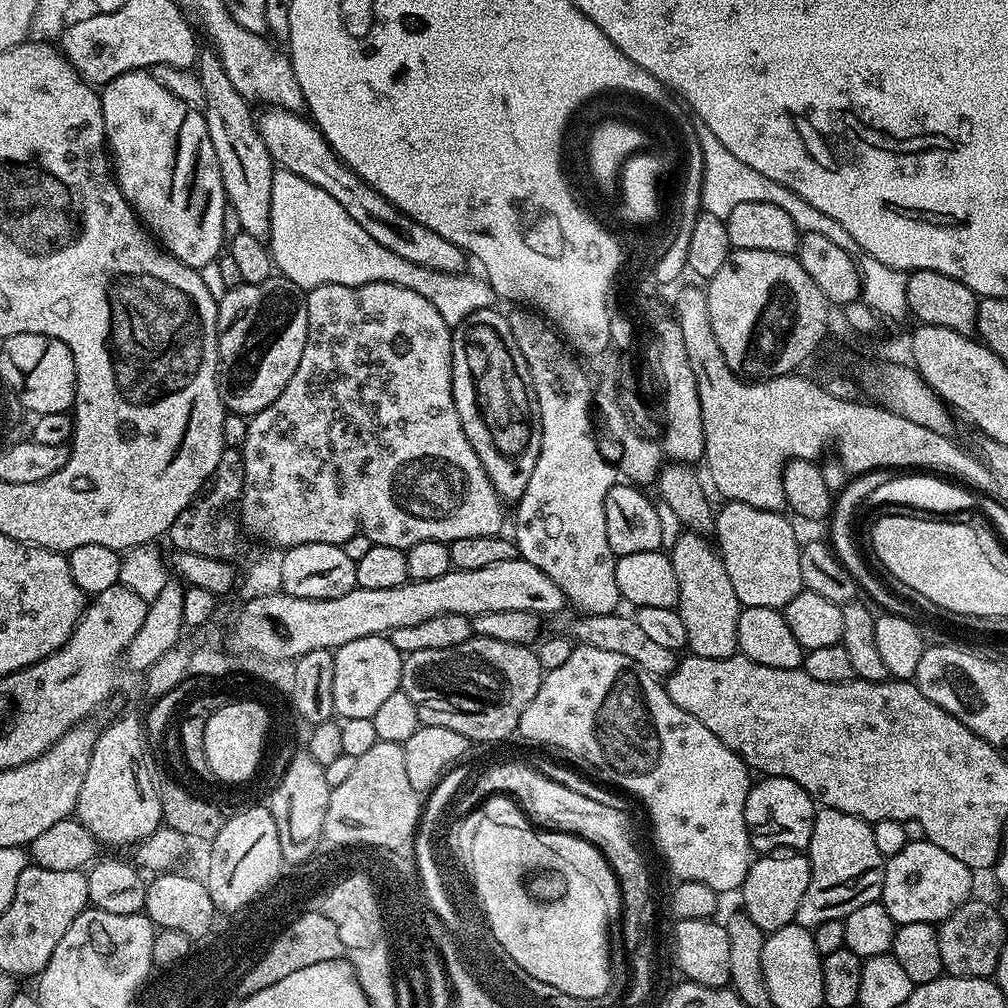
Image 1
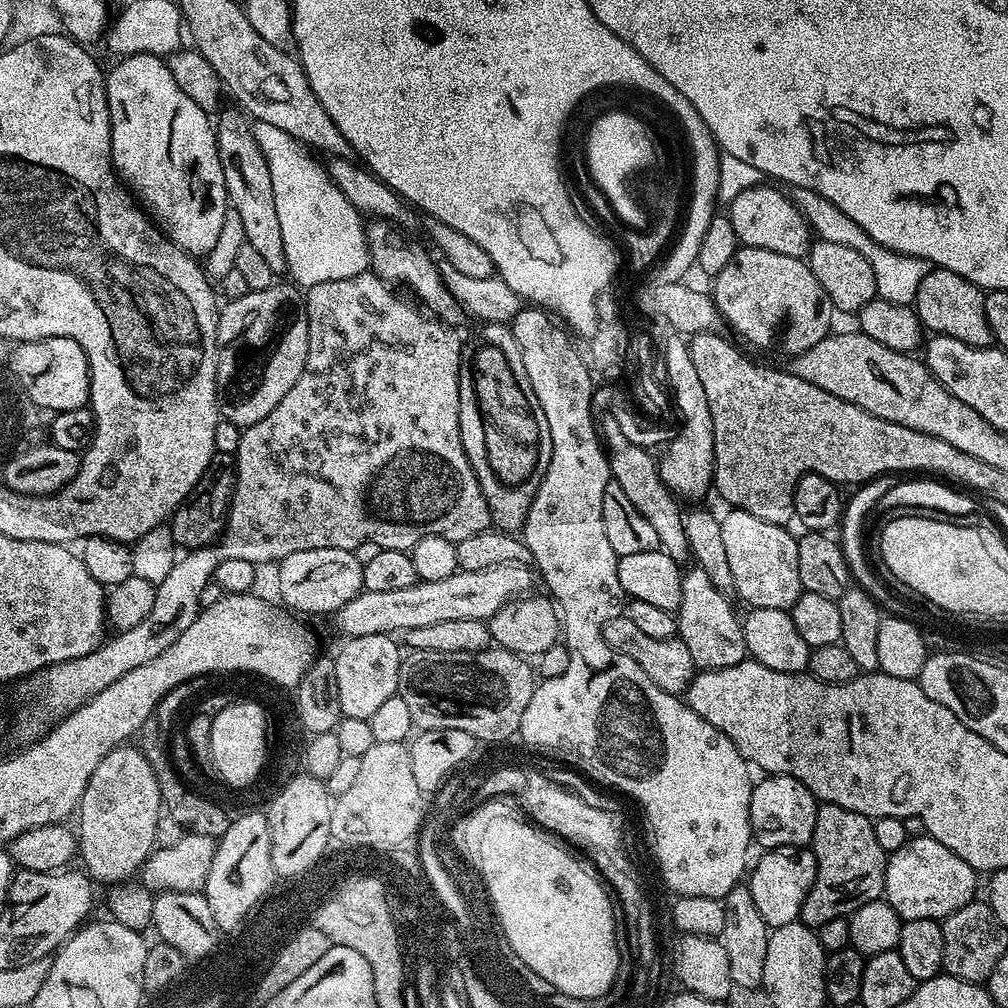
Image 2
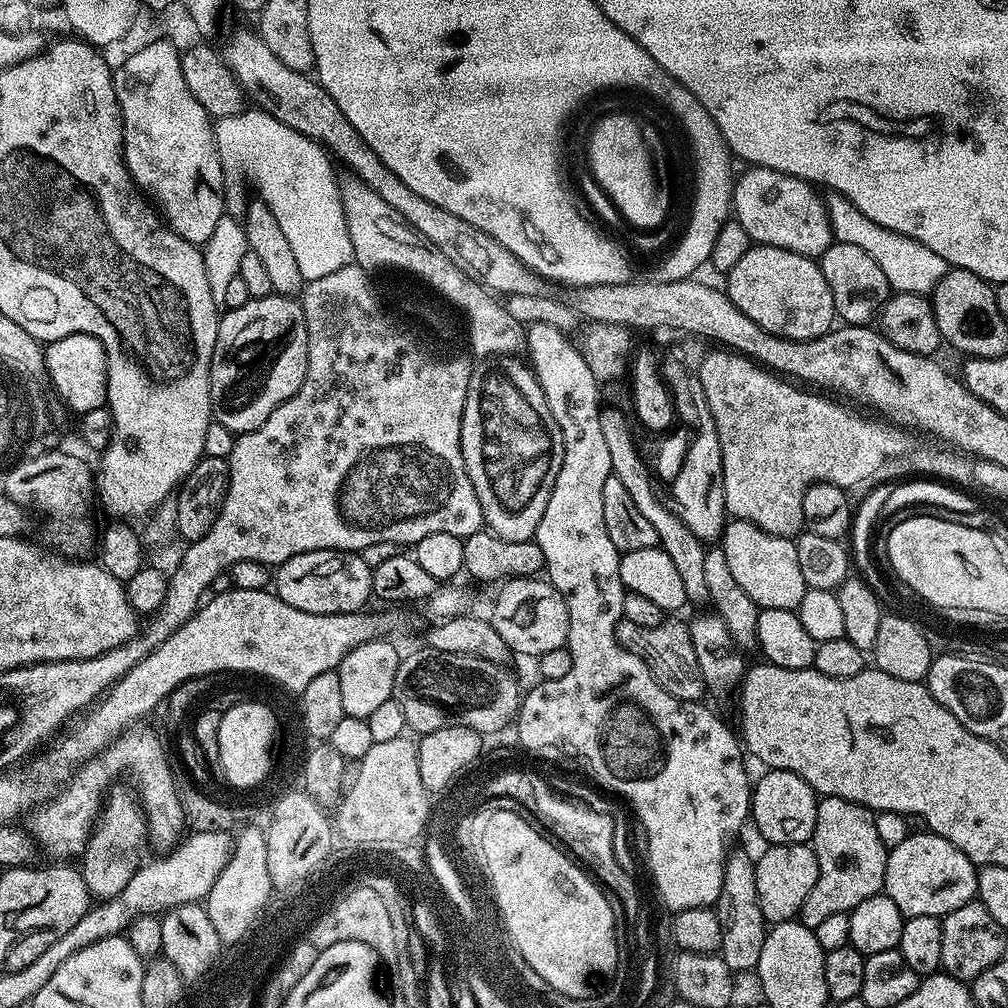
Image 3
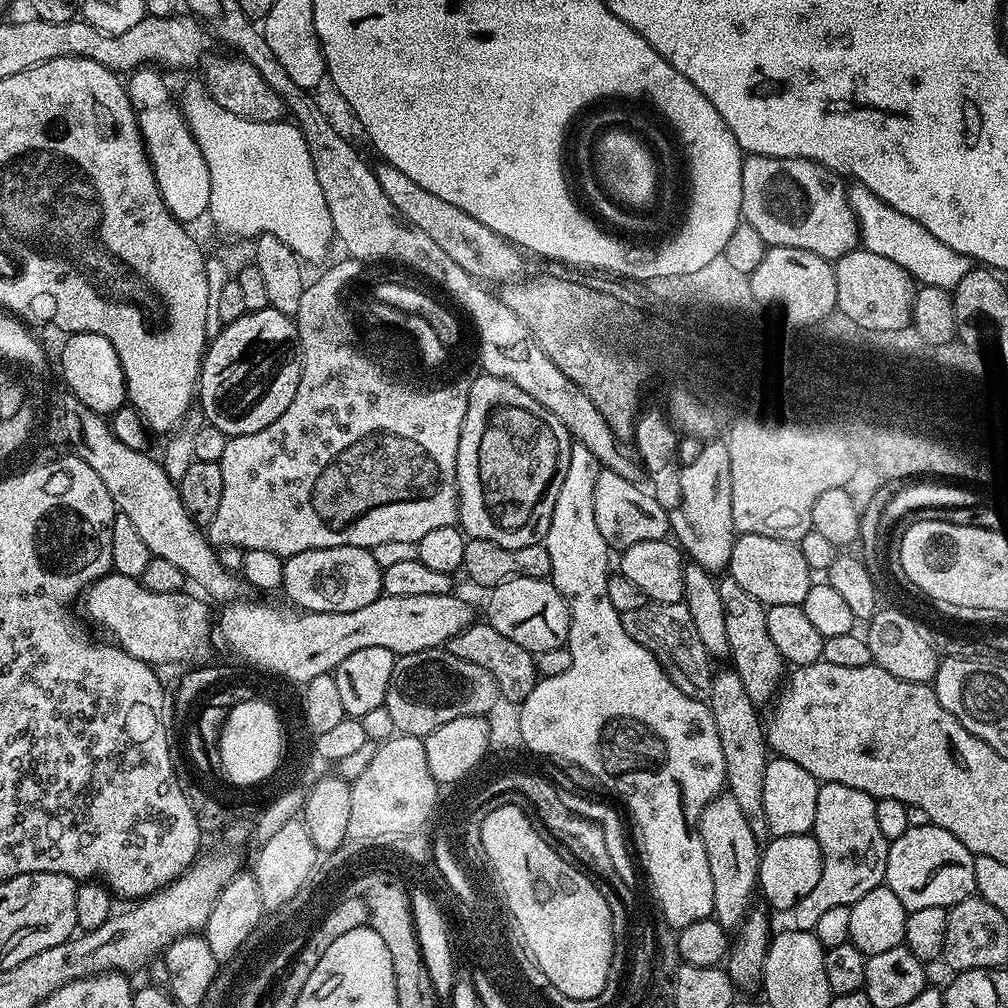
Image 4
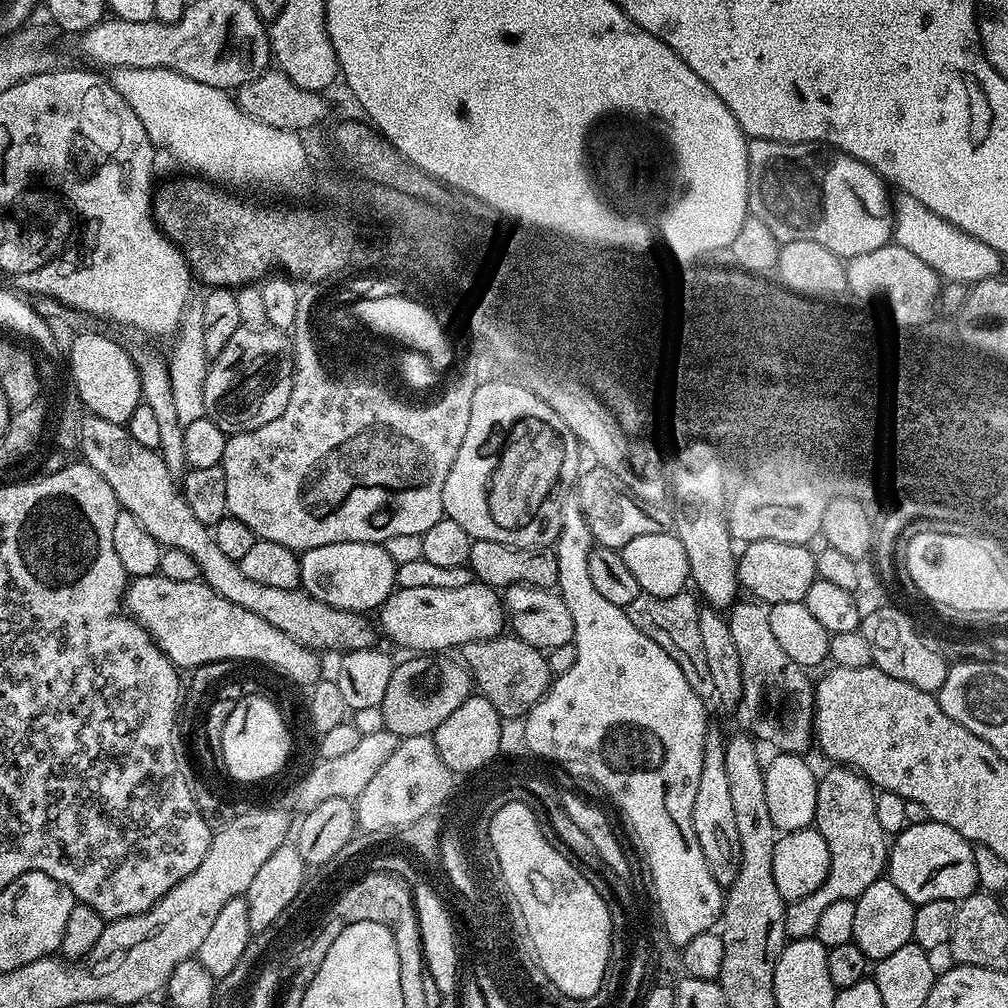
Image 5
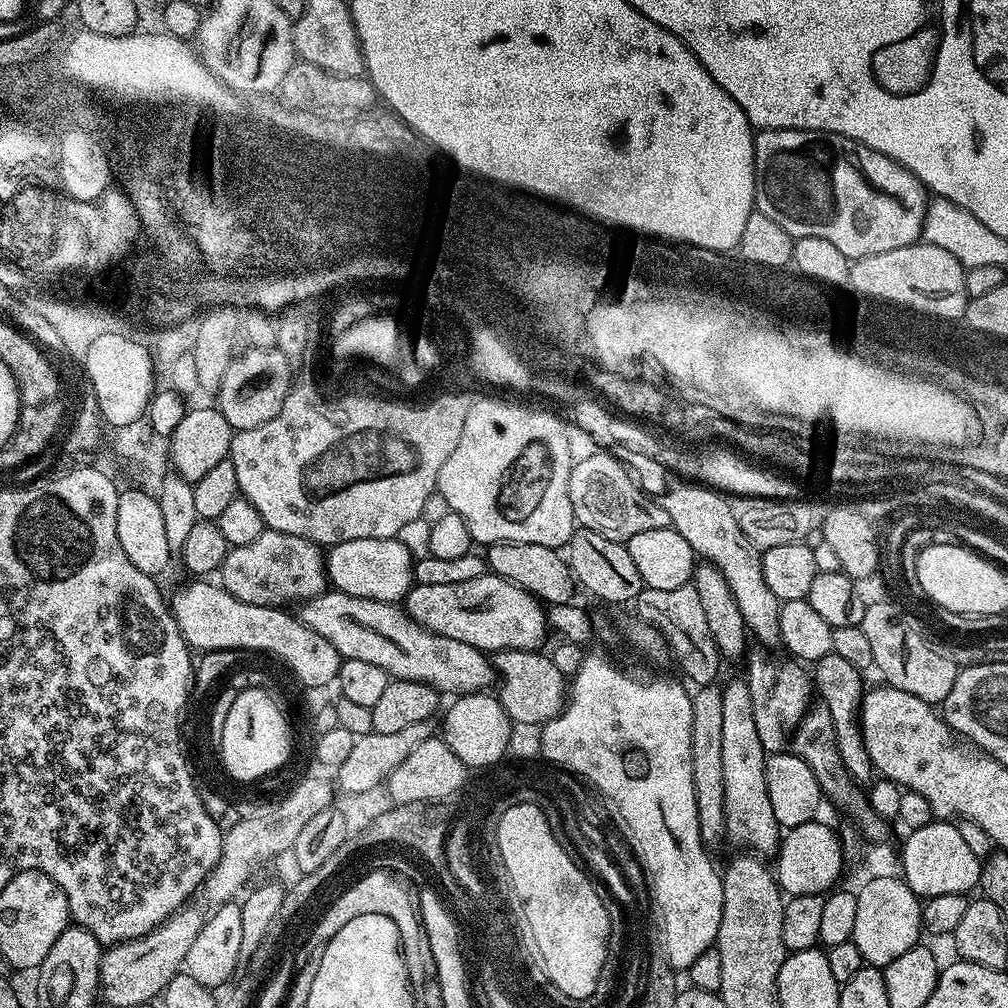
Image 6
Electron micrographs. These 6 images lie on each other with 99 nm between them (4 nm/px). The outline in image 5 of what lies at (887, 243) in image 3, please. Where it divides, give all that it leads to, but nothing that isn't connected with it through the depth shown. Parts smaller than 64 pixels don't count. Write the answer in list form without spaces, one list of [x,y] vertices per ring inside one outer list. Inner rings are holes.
[[[901,195],[899,199],[894,204],[895,243],[910,250],[914,258],[933,268],[940,275],[941,281],[971,286],[980,280],[991,280],[1001,275],[1002,257],[999,252],[986,246],[986,242],[978,242],[978,238],[966,234],[946,218],[934,214],[929,208],[919,204],[913,196]]]

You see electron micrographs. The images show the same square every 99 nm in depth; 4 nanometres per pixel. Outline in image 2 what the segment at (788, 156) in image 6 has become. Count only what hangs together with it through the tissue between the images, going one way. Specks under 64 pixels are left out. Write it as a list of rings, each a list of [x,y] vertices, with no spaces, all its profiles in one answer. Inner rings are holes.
[[[751,188],[742,190],[738,198],[727,205],[726,215],[733,224],[739,243],[745,248],[761,248],[762,250],[774,250],[774,254],[786,254],[790,258],[804,258],[808,255],[810,247],[810,229],[808,221],[798,210],[791,195],[779,192],[781,189]]]

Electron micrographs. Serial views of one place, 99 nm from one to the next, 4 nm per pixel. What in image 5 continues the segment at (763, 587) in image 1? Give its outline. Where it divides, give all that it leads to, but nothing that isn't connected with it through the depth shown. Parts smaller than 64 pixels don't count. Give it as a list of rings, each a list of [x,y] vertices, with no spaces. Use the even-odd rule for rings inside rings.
[[[750,542],[739,553],[736,569],[740,587],[749,597],[765,605],[803,600],[816,581],[816,552],[806,544],[790,542]],[[744,550],[744,552],[743,552]]]

